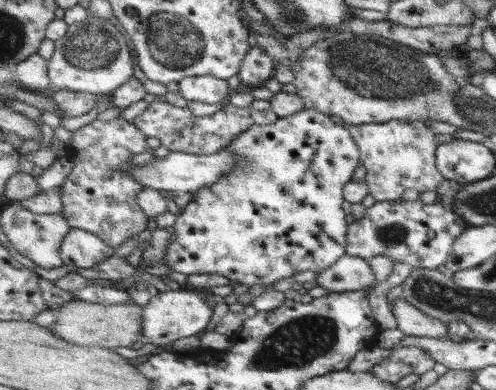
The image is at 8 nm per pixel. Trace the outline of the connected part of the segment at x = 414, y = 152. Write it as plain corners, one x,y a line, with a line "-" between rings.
392,120
382,124
348,126
351,138
360,149
360,163
366,167
364,182
374,200
398,200
406,189
416,189
424,194
430,190
436,191
445,180
435,166
435,153
440,142
426,122
427,120

